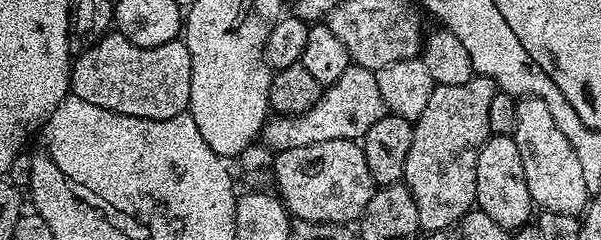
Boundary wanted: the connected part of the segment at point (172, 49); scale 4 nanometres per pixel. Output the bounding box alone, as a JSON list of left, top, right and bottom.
[70,31,190,119]

